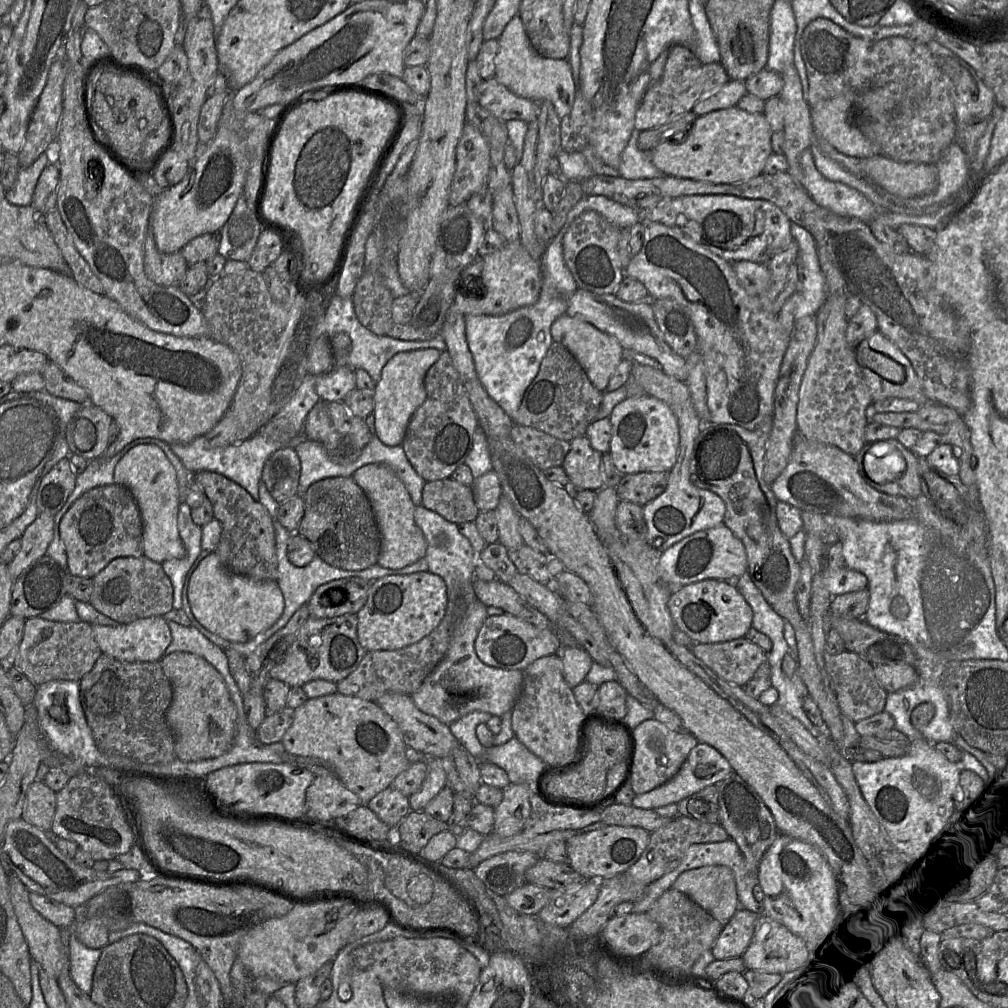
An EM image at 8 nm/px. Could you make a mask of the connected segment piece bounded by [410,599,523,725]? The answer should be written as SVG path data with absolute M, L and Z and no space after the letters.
M477 599L444 659L410 696L419 711L449 725L474 711L501 717L512 710L522 687L523 671L491 667L478 658L474 644L487 617L487 607Z

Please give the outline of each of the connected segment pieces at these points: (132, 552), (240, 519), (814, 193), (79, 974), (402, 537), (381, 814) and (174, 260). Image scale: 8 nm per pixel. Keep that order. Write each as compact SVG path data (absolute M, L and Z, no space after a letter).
M120 484L97 486L74 501L59 526L70 575L94 578L118 557L144 556L143 524L138 505L128 488Z
M199 471L191 477L203 488L213 506L214 518L221 523L222 533L214 553L222 564L234 574L254 580L276 581L278 561L274 519L267 509L243 487L220 473Z
M810 147L802 152L800 164L803 173L802 185L818 205L867 224L878 219L877 208L865 196L843 183L827 180L819 173Z
M74 933L69 941L70 975L76 986L90 995L93 986L93 974L102 954L102 949L90 949L81 943Z
M367 464L353 474L353 480L366 494L381 536L381 550L377 564L383 568L401 569L425 557L427 542L414 521L416 506L396 473L384 464Z
M390 786L376 794L366 806L390 828L395 828L411 811L409 797Z
M149 224L144 245L144 271L147 277L158 285L179 287L186 275L187 269L188 264L181 251L172 254L163 254L158 251Z

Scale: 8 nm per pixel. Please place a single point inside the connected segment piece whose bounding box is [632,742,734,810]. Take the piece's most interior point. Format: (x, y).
(705, 766)

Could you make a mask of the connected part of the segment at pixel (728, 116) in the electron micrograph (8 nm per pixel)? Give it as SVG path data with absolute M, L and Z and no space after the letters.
M737 106L712 111L697 117L688 127L668 136L650 150L653 164L665 175L712 184L734 184L747 181L761 173L772 154L771 128L762 113L748 113Z

